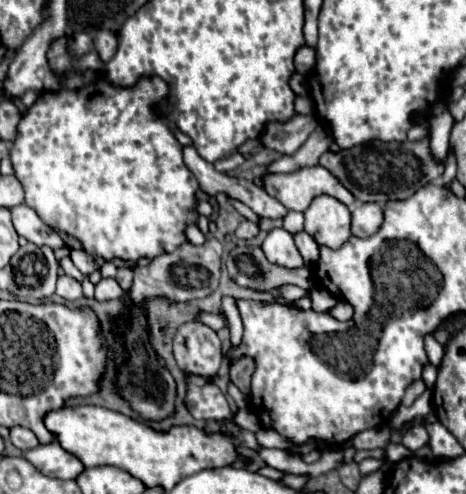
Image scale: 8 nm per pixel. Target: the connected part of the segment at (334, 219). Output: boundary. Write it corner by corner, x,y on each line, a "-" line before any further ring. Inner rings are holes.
316,196
304,212
304,230
320,246
340,248
350,234
350,210
332,196

